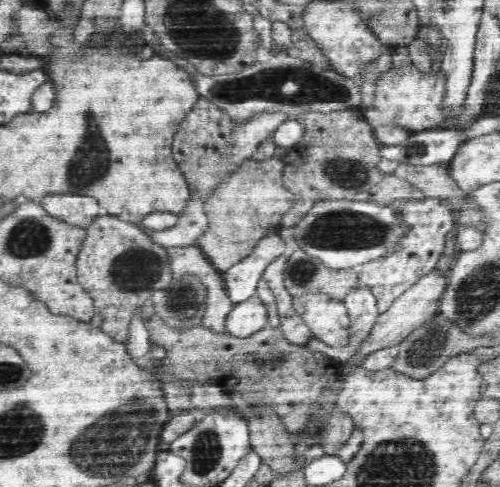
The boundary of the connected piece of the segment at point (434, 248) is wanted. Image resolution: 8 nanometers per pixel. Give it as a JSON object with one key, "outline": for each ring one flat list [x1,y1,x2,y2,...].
{"outline":[[426,196,422,201,408,198,393,201,389,205,392,209,395,209,395,213,399,215,399,219,409,227,407,229,408,233,400,238,396,249,392,249,390,253,386,253,386,255,382,256,382,259,376,259,376,261,362,264,362,272,359,274,360,281,366,283,366,286,370,288,370,292,373,293,374,298,377,300,379,313,386,313,386,311,392,307,392,303,394,303,398,297,402,296,402,293,409,287,412,287,412,285,418,282,424,275,431,273,436,268,441,254,445,253,446,237,456,229,456,219,452,216,450,204,446,204,444,201,446,201,446,199,440,200,440,198]]}

